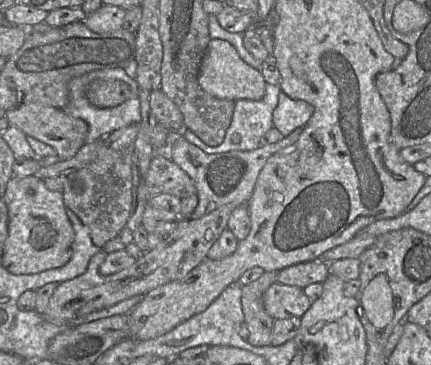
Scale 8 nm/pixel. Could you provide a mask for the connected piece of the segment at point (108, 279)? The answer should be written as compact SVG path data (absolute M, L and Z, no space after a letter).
M297 128L278 142L250 151L232 150L209 154L184 137L167 146L167 156L187 173L197 188L198 205L195 210L188 218L181 218L176 229L164 237L157 247L146 251L135 259L134 264L121 271L106 276L100 274L99 267L107 254L100 249L91 257L83 274L58 283L46 311L41 314L43 318L55 325L70 325L74 319L133 296L143 296L153 288L185 277L208 258L208 251L228 228L232 212L248 204L267 160L285 148L294 146L302 129Z

